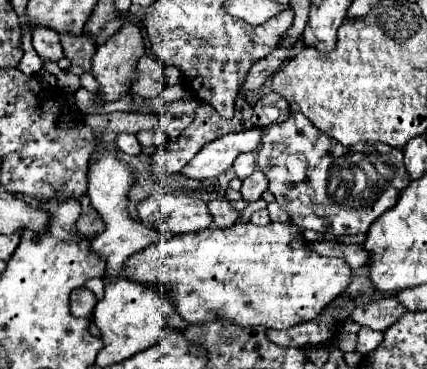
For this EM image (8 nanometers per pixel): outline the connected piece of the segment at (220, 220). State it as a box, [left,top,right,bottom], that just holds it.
[208,196,240,228]

